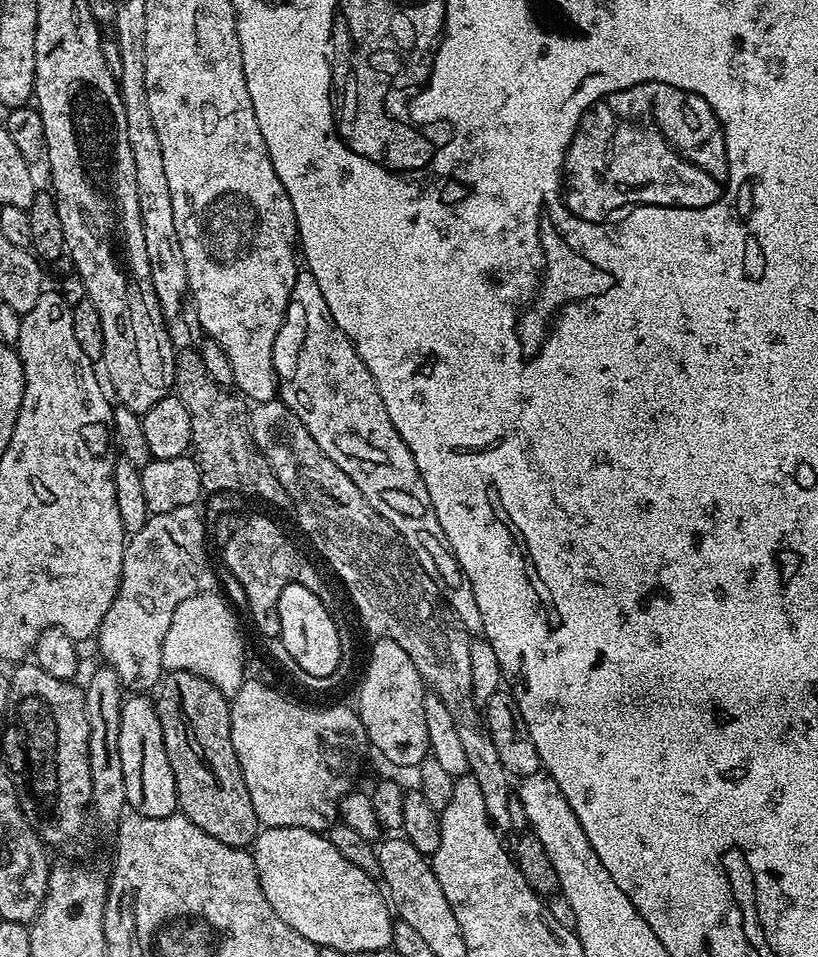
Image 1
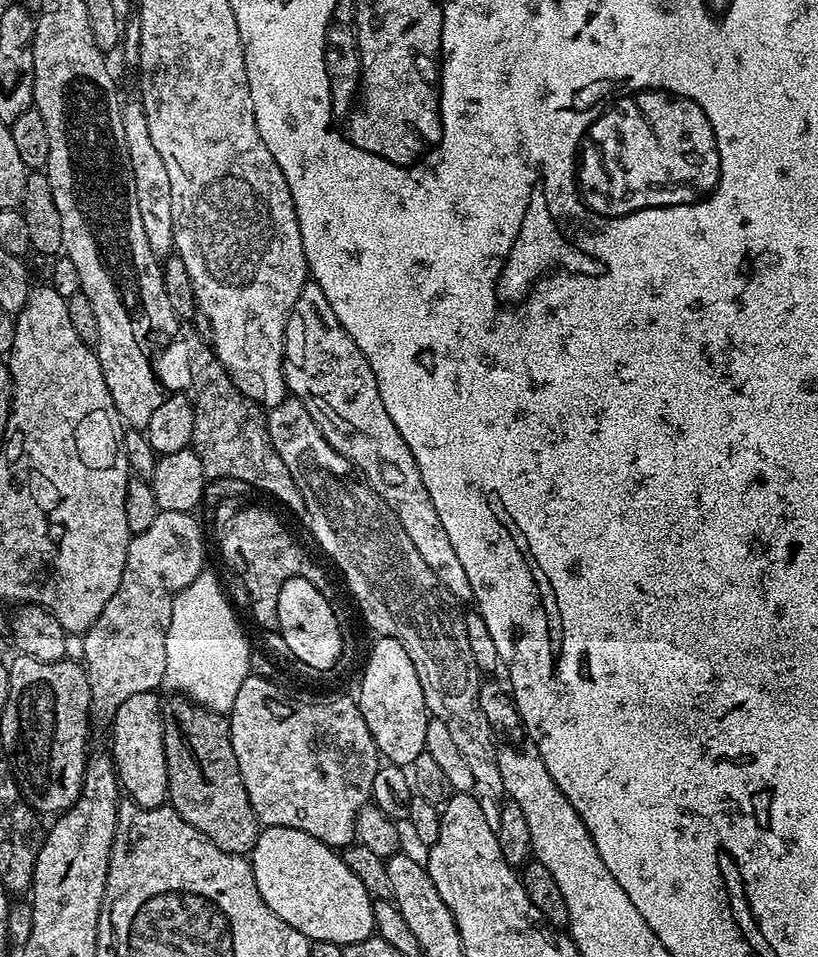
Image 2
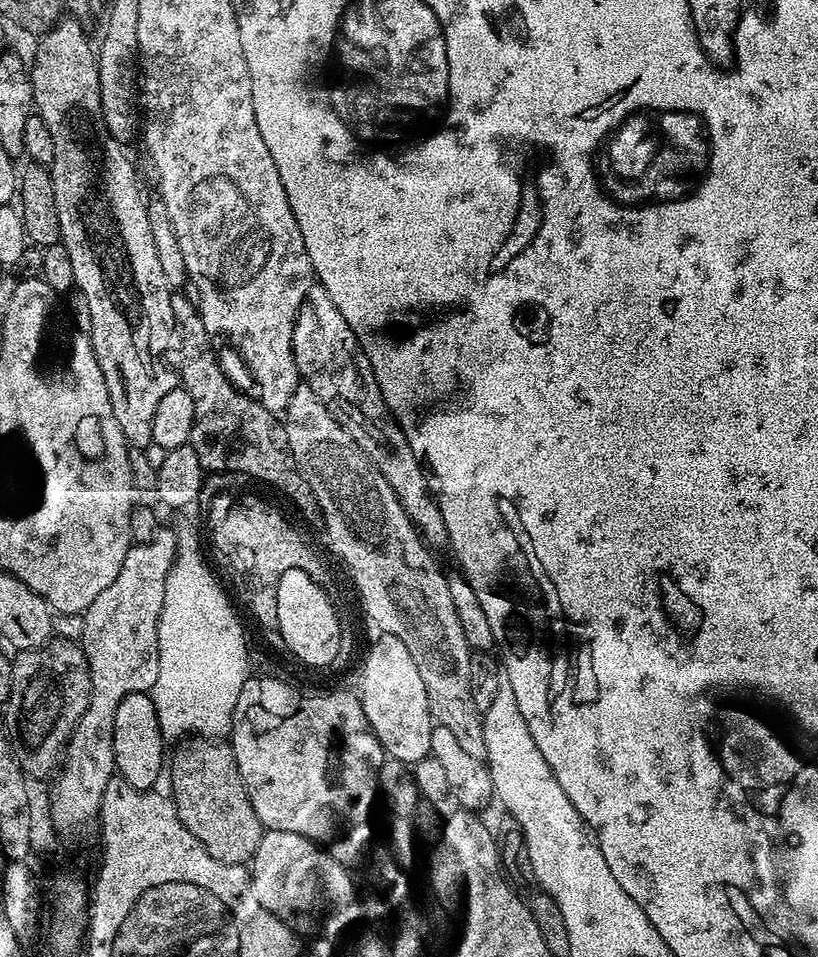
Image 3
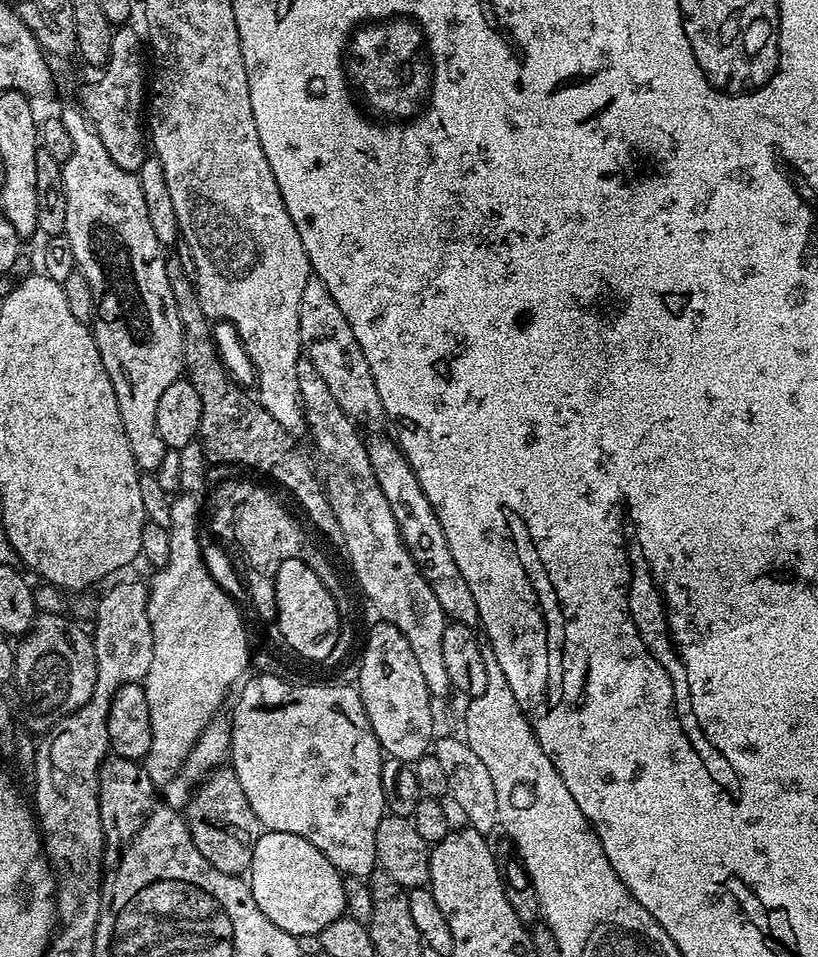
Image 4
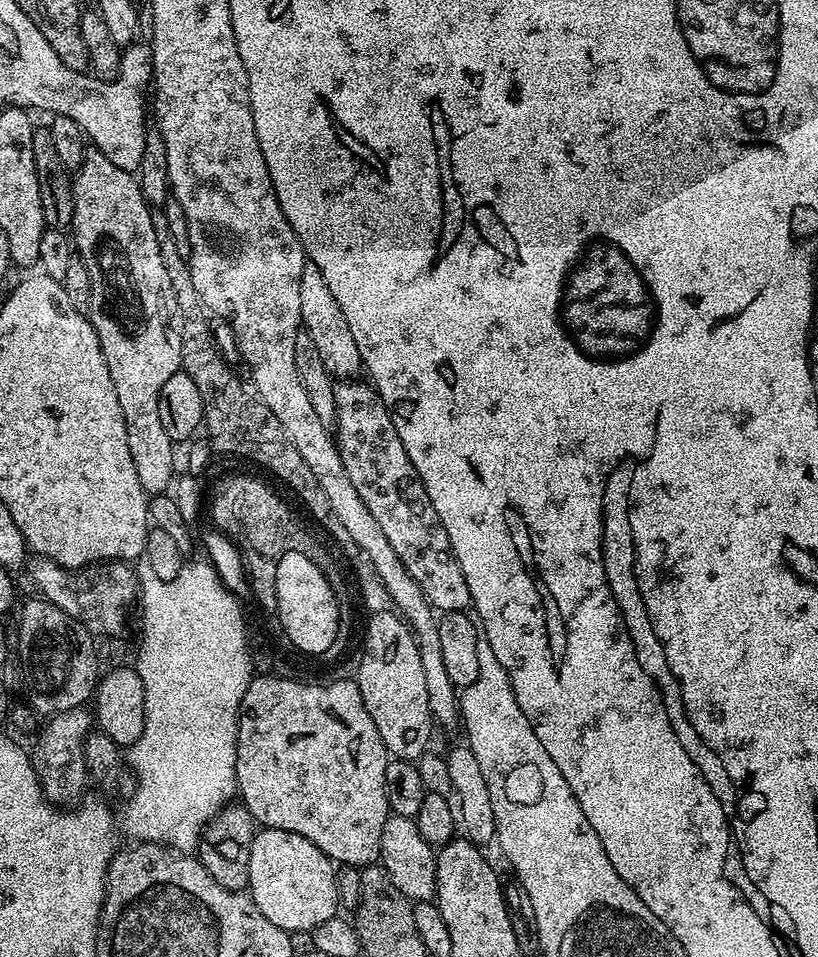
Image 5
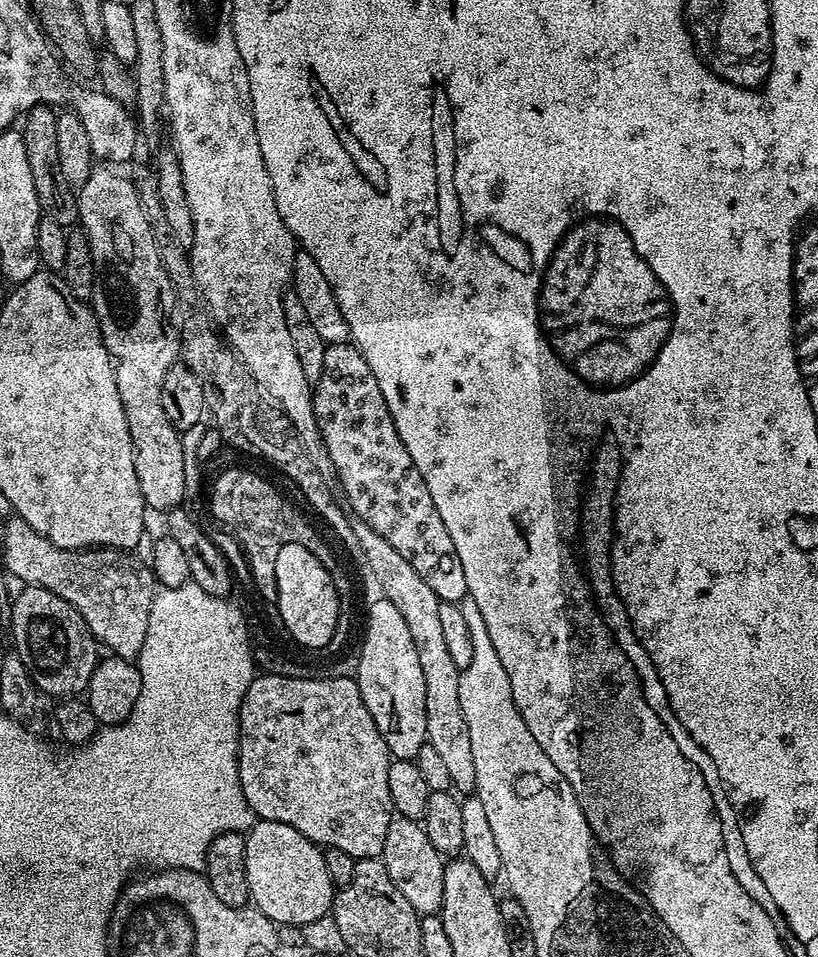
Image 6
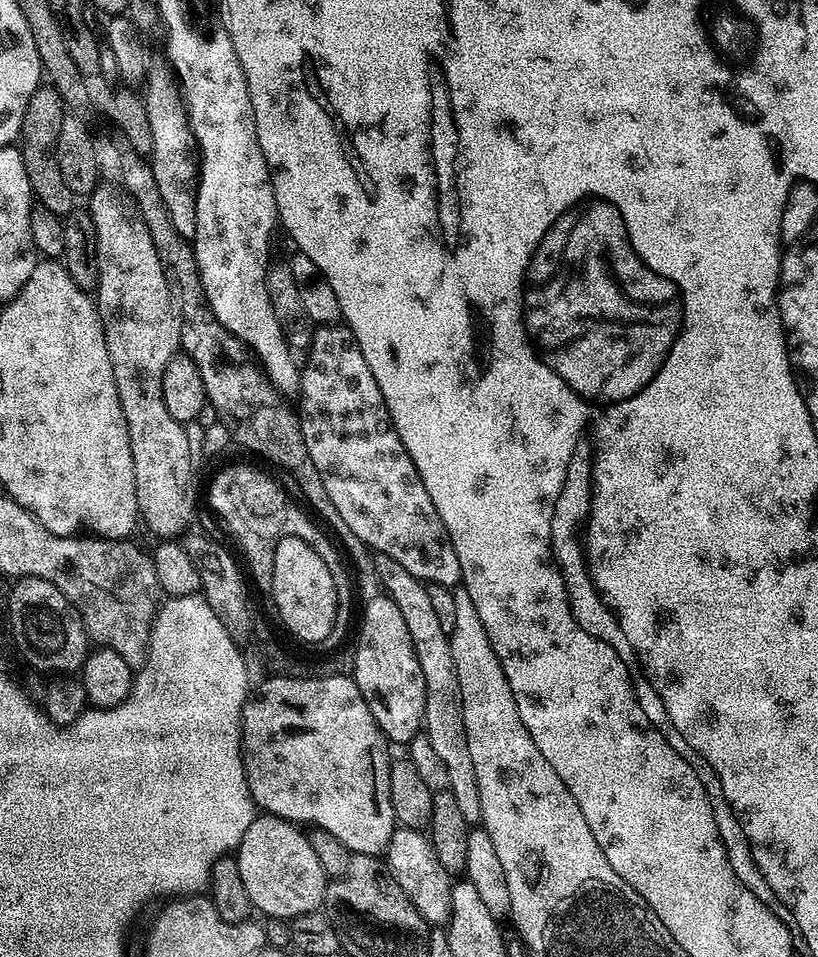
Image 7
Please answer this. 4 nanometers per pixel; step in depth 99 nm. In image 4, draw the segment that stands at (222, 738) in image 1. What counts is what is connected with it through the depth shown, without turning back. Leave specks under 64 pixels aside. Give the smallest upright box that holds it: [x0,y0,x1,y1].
[186,766,262,876]

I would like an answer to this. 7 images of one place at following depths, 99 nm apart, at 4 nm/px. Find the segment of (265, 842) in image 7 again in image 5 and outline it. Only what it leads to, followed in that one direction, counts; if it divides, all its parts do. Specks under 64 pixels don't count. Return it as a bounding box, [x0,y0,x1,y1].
[247,827,337,933]

